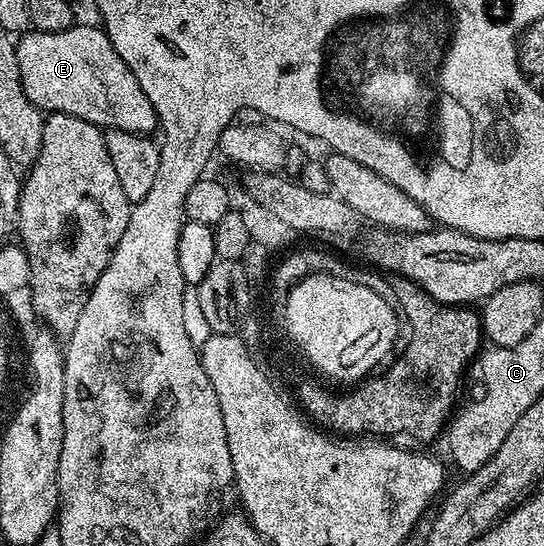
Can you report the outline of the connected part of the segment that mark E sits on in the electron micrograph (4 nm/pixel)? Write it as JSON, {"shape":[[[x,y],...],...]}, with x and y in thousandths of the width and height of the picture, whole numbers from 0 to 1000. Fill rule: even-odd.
{"shape":[[[156,44],[151,51],[136,48],[114,59],[53,55],[29,75],[29,84],[39,156],[50,179],[75,200],[77,207],[131,209],[188,238],[217,234],[257,249],[290,240],[285,194],[278,194],[270,172],[263,172],[263,158],[256,158],[248,136],[241,136],[233,114],[226,114],[211,84],[204,84],[204,70],[195,62],[191,49],[169,51],[167,46]]]}

